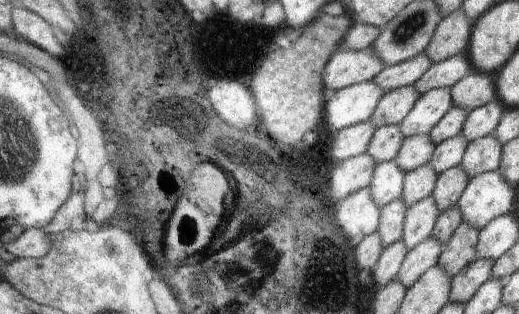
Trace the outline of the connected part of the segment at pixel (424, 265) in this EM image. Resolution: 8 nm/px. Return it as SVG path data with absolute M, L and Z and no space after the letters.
M429 236L425 241L419 243L415 249L408 251L398 273L399 283L405 289L415 285L425 271L429 271L437 265L441 251L443 251L443 245L444 243L441 243L439 239Z

